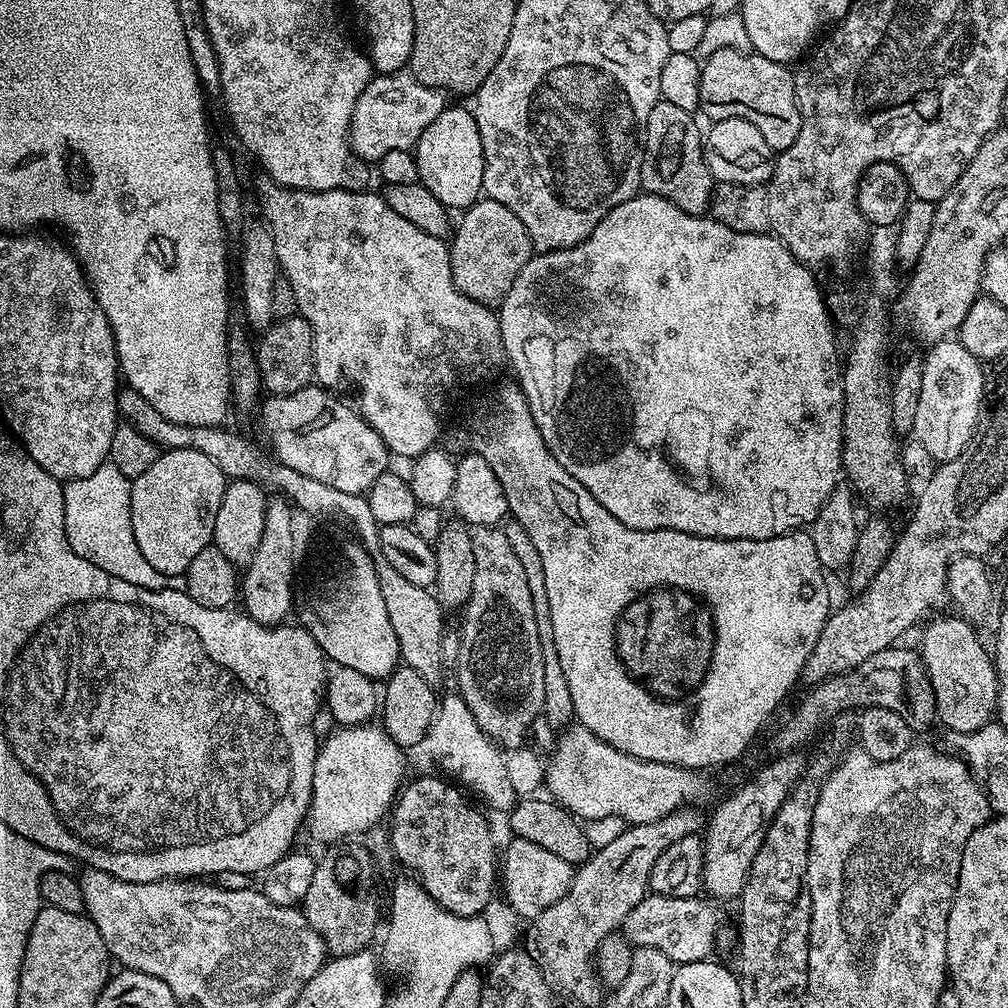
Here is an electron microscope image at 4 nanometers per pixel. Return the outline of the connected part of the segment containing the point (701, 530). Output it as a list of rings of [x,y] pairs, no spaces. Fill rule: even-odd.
[[[637,194],[633,200],[622,202],[622,206],[614,206],[614,210],[610,210],[610,214],[606,214],[606,218],[602,218],[602,222],[598,222],[598,226],[594,226],[594,230],[582,242],[578,242],[569,248],[559,248],[553,252],[533,255],[532,259],[526,262],[526,266],[522,266],[518,278],[514,278],[514,286],[510,286],[506,298],[498,306],[504,355],[510,358],[510,364],[512,360],[512,368],[516,371],[517,376],[515,376],[515,379],[522,391],[525,394],[536,392],[536,400],[534,396],[534,415],[537,426],[544,434],[545,442],[553,449],[559,450],[561,453],[564,451],[566,455],[572,456],[572,460],[565,459],[563,461],[564,469],[570,472],[574,478],[578,478],[578,482],[582,482],[582,486],[586,486],[586,490],[590,490],[590,494],[594,494],[594,498],[598,498],[598,502],[602,502],[602,506],[606,506],[606,510],[610,510],[610,514],[614,514],[614,518],[618,518],[618,522],[630,526],[634,530],[669,528],[695,536],[718,536],[721,538],[743,538],[745,540],[765,540],[775,536],[787,536],[812,523],[815,516],[819,514],[822,505],[827,502],[842,480],[842,453],[844,451],[842,348],[841,345],[840,348],[836,345],[838,332],[829,313],[825,293],[823,291],[820,293],[820,288],[816,285],[812,272],[813,269],[798,258],[794,258],[794,254],[790,254],[790,250],[783,242],[776,239],[775,235],[762,232],[755,232],[754,234],[735,232],[730,230],[730,226],[722,226],[722,222],[712,219],[711,215],[686,214],[682,210],[678,210],[678,206],[674,206],[674,202],[666,202],[666,198]],[[688,404],[708,404],[708,412],[732,412],[732,420],[713,420],[713,425],[716,427],[714,439],[720,440],[720,444],[728,444],[728,452],[744,452],[744,448],[748,448],[748,456],[732,456],[732,460],[728,460],[728,464],[720,464],[720,468],[728,468],[728,492],[701,493],[692,491],[692,489],[681,484],[676,476],[672,475],[672,472],[669,472],[668,466],[664,464],[663,456],[660,456],[660,444],[665,434],[665,421],[669,420],[673,411],[677,411],[681,406],[687,407]]]

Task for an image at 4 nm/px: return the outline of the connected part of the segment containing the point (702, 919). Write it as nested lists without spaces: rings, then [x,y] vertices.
[[[649,894],[626,914],[622,934],[636,948],[662,950],[676,966],[707,960],[713,955],[716,935],[724,924],[724,912],[719,907],[723,908],[712,898],[670,898]]]

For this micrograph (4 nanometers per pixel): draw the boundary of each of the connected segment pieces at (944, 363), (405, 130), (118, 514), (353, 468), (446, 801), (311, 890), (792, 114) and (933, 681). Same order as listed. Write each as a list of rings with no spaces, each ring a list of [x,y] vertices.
[[[959,339],[938,340],[927,351],[928,354],[923,357],[922,390],[918,397],[918,412],[915,415],[911,435],[916,436],[926,455],[933,456],[936,462],[943,462],[958,458],[958,454],[966,450],[972,435],[976,433],[976,423],[980,421],[980,410],[984,403],[986,376],[984,380],[984,372],[980,369],[983,368],[981,361],[977,360],[974,354],[970,354],[970,350],[966,350],[966,346],[962,346]]]
[[[411,71],[385,72],[373,75],[372,81],[362,90],[354,106],[352,121],[348,127],[348,142],[353,152],[365,162],[378,162],[390,150],[415,149],[418,138],[442,114],[446,107],[445,93],[430,86],[422,86]]]
[[[105,462],[86,478],[69,480],[64,484],[64,533],[74,550],[86,562],[94,562],[106,574],[114,574],[114,578],[122,578],[122,582],[130,582],[130,586],[142,586],[142,590],[178,590],[186,592],[186,578],[182,576],[167,576],[162,570],[154,570],[142,550],[138,550],[138,542],[134,542],[134,526],[130,522],[130,498],[132,497],[132,481],[118,470],[111,462]]]
[[[309,386],[294,390],[294,394],[269,395],[259,405],[259,412],[264,419],[264,436],[273,448],[271,451],[275,458],[290,466],[290,470],[298,470],[298,474],[306,474],[306,478],[322,482],[322,486],[334,486],[334,490],[342,490],[342,494],[359,496],[367,493],[368,488],[374,486],[383,472],[389,471],[390,453],[378,430],[371,428],[353,405],[351,408],[350,405],[343,404],[331,391],[319,386]]]
[[[430,776],[409,781],[399,793],[390,814],[390,842],[397,858],[418,873],[414,874],[421,887],[441,908],[456,916],[477,916],[485,911],[498,886],[498,848],[496,852],[485,818],[462,796],[463,791],[457,785],[450,784]]]
[[[340,842],[329,847],[324,857],[316,860],[314,879],[306,890],[302,911],[306,922],[314,926],[319,936],[324,937],[324,947],[332,956],[345,956],[363,952],[376,936],[376,923],[380,912],[372,897],[372,875],[376,868],[372,856],[364,844]]]
[[[720,49],[705,59],[700,69],[699,111],[705,112],[712,122],[742,118],[758,126],[762,138],[766,138],[774,150],[789,148],[794,138],[798,138],[800,129],[800,107],[792,78],[793,73],[785,65],[770,62],[770,58],[752,52]]]
[[[951,614],[936,620],[924,632],[924,641],[918,644],[918,651],[924,657],[924,665],[930,678],[930,686],[934,686],[934,702],[939,723],[948,727],[949,733],[973,732],[989,723],[996,711],[996,665],[993,657],[984,649],[975,627],[963,616]]]

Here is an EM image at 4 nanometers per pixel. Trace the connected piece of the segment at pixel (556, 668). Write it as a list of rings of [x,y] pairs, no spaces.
[[[515,522],[503,525],[506,539],[514,550],[522,571],[526,574],[526,582],[530,585],[530,598],[534,598],[534,622],[538,622],[538,642],[542,642],[542,671],[545,674],[546,698],[544,699],[543,719],[548,719],[552,728],[567,729],[573,723],[576,711],[574,698],[570,698],[570,682],[566,682],[566,674],[562,671],[562,662],[558,662],[558,646],[554,646],[554,622],[550,622],[550,602],[546,598],[546,574],[542,574],[542,558],[538,550],[534,550],[534,542],[530,542],[530,534],[522,530],[522,526]]]

